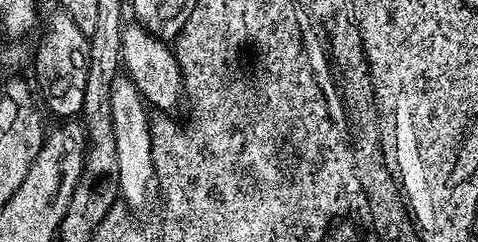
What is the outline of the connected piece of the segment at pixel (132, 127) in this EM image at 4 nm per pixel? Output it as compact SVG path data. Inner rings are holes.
M119 74L112 82L112 126L116 130L116 162L120 165L118 190L121 199L127 200L125 203L131 209L144 207L150 200L150 188L152 192L156 184L150 137L151 117L146 116L146 112L148 105L134 83L129 76Z

